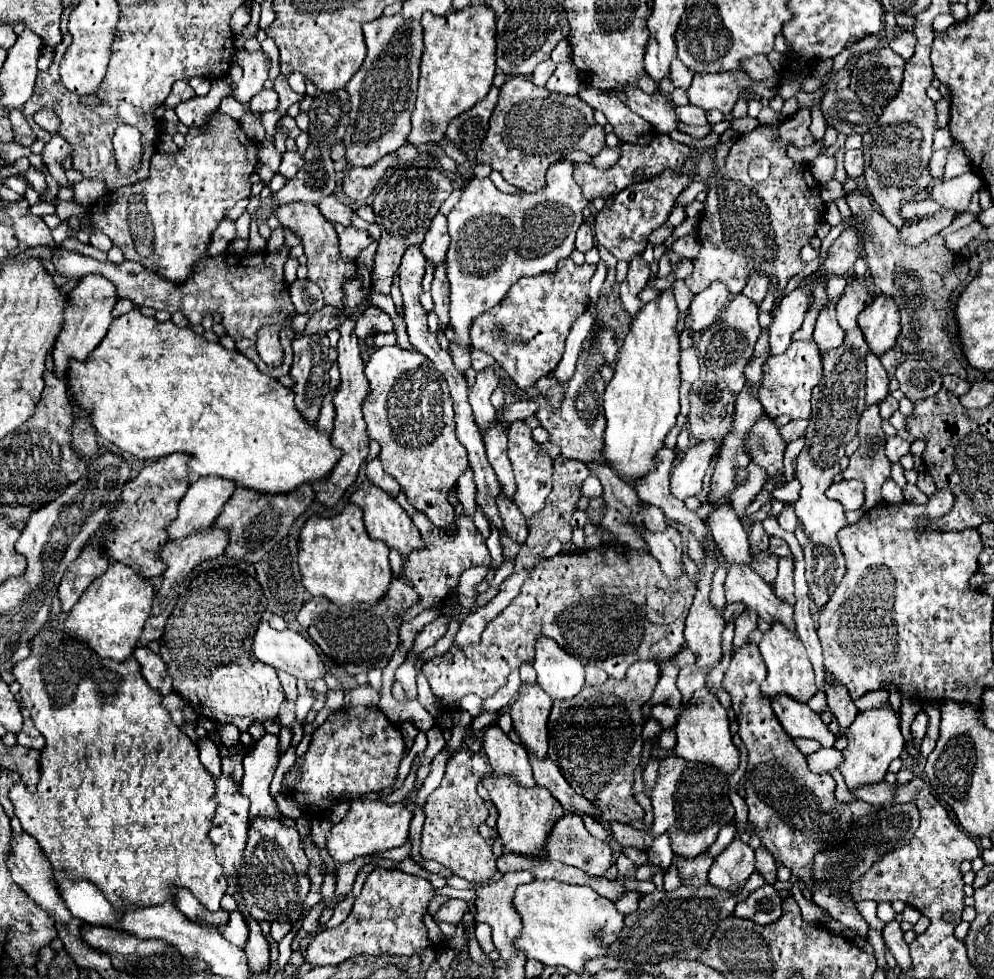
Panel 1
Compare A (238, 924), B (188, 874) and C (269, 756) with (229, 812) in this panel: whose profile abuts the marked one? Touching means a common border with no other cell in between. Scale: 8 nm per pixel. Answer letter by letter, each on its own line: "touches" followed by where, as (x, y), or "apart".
A: apart
B: touches (209, 832)
C: touches (248, 800)

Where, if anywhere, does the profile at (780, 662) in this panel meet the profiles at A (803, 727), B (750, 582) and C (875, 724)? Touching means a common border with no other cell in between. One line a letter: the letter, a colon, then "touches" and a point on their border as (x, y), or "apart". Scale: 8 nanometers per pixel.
A: touches (790, 696)
B: touches (783, 624)
C: apart

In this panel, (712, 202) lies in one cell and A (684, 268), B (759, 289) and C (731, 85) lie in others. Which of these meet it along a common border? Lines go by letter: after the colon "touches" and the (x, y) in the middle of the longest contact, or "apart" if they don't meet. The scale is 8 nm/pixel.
A: touches (691, 272)
B: touches (752, 274)
C: apart

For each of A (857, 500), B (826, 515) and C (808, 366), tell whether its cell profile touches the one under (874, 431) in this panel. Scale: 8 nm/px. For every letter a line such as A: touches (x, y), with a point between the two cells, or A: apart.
A: touches (864, 488)
B: touches (858, 420)
C: apart

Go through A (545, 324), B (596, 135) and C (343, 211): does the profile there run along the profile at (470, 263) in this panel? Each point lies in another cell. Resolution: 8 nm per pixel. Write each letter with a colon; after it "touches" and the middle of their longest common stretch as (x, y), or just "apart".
A: touches (507, 292)
B: touches (544, 179)
C: apart

